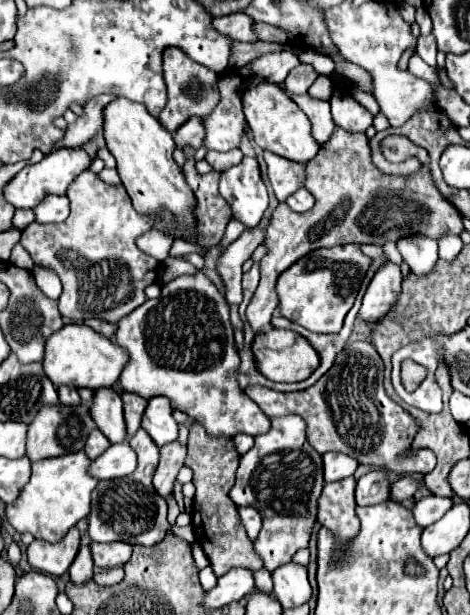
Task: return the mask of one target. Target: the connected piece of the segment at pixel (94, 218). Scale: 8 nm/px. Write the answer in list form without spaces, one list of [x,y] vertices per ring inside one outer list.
[[[79,174],[66,196],[70,201],[67,222],[37,224],[23,230],[20,243],[35,264],[53,270],[63,282],[59,312],[71,320],[99,318],[119,322],[145,302],[145,288],[157,280],[159,262],[135,246],[135,238],[149,228],[149,218],[141,218],[129,202],[123,186],[109,186],[97,174]]]

